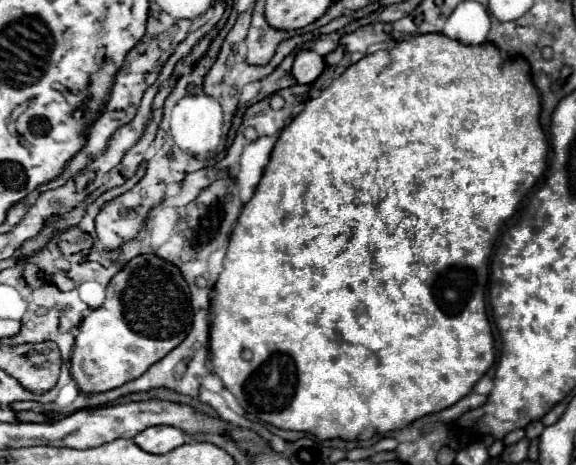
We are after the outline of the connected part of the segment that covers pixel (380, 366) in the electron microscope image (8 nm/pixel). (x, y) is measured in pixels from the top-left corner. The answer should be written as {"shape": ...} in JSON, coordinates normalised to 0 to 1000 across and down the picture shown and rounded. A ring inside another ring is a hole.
{"shape":[[[729,73],[729,77],[715,77],[705,82],[698,90],[691,90],[691,99],[677,112],[653,112],[653,116],[639,116],[628,129],[622,129],[618,138],[611,138],[608,146],[601,146],[566,194],[559,194],[559,202],[545,215],[538,215],[531,224],[531,232],[486,284],[472,331],[469,331],[469,348],[462,357],[462,370],[438,422],[438,430],[431,439],[424,439],[420,460],[403,495],[399,508],[399,529],[389,555],[389,581],[378,594],[378,606],[372,615],[372,688],[365,697],[365,757],[368,757],[368,800],[375,800],[375,809],[382,809],[389,834],[396,834],[413,869],[427,882],[431,895],[448,899],[462,912],[472,912],[486,925],[510,925],[510,929],[531,929],[542,933],[556,946],[576,946],[576,942],[594,942],[594,946],[642,946],[649,933],[674,933],[684,925],[694,925],[743,890],[757,890],[767,886],[774,877],[781,877],[785,869],[792,869],[795,860],[802,860],[806,852],[816,847],[816,839],[823,834],[823,826],[847,800],[847,791],[858,783],[858,727],[854,727],[854,710],[851,710],[851,692],[844,684],[844,658],[840,658],[840,628],[847,619],[847,551],[851,551],[851,516],[861,503],[861,495],[868,495],[868,486],[875,482],[878,469],[885,469],[899,443],[899,434],[910,426],[910,417],[931,396],[931,387],[941,378],[944,361],[948,361],[948,335],[951,335],[951,305],[948,292],[934,267],[934,245],[938,245],[938,206],[934,194],[927,189],[924,172],[920,172],[920,146],[917,133],[906,125],[882,125],[875,120],[858,95],[830,95],[830,99],[806,99],[792,86],[774,82],[771,73]],[[434,753],[438,770],[424,774],[420,757]]]}

